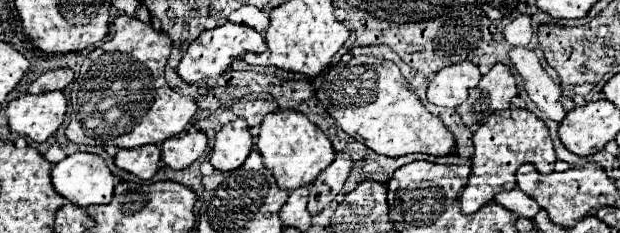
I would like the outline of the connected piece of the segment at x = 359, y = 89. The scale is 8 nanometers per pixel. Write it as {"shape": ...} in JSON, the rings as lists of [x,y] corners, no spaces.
{"shape":[[[375,56],[341,60],[317,76],[313,86],[319,102],[327,108],[335,124],[349,136],[363,140],[377,154],[405,156],[411,152],[425,152],[445,156],[455,148],[453,134],[439,116],[425,110],[399,68],[389,60]]]}

